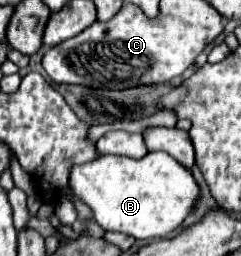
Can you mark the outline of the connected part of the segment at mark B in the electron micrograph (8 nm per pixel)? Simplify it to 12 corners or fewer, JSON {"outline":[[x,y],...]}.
{"outline":[[165,152],[101,154],[69,186],[103,230],[165,238],[199,196]]}

